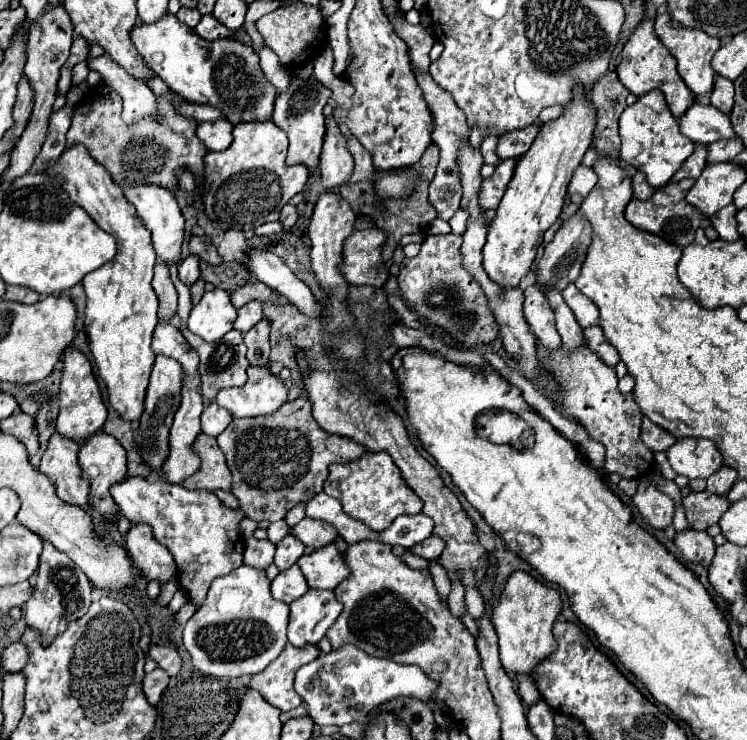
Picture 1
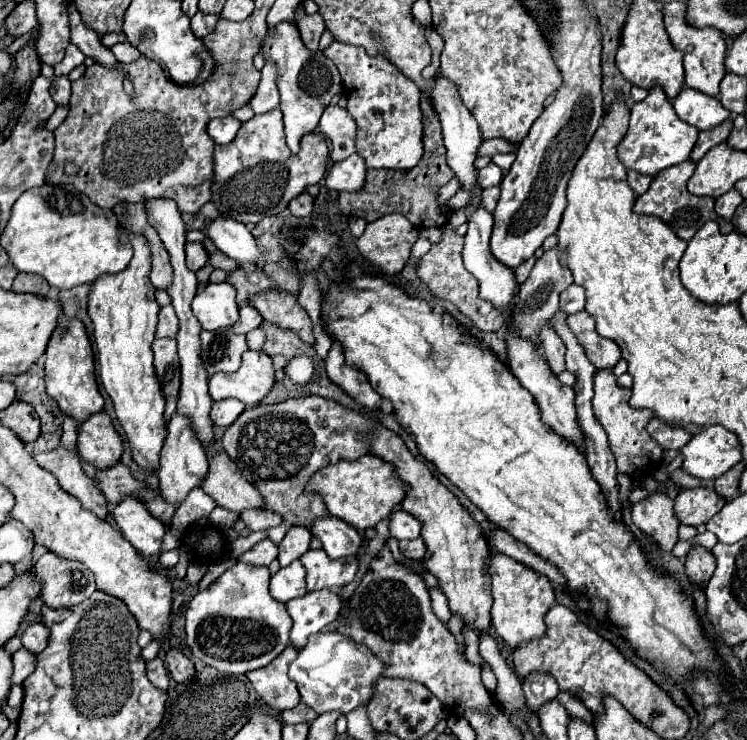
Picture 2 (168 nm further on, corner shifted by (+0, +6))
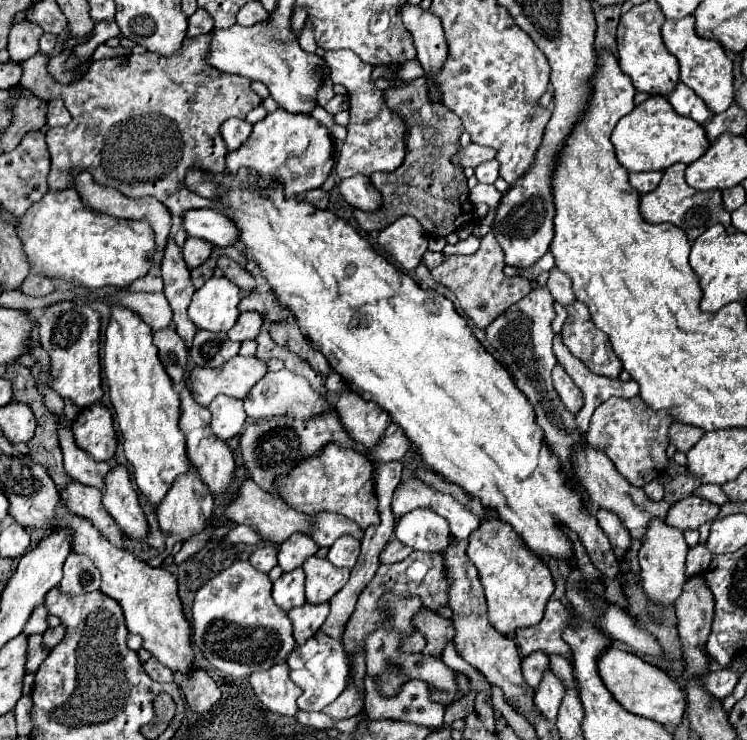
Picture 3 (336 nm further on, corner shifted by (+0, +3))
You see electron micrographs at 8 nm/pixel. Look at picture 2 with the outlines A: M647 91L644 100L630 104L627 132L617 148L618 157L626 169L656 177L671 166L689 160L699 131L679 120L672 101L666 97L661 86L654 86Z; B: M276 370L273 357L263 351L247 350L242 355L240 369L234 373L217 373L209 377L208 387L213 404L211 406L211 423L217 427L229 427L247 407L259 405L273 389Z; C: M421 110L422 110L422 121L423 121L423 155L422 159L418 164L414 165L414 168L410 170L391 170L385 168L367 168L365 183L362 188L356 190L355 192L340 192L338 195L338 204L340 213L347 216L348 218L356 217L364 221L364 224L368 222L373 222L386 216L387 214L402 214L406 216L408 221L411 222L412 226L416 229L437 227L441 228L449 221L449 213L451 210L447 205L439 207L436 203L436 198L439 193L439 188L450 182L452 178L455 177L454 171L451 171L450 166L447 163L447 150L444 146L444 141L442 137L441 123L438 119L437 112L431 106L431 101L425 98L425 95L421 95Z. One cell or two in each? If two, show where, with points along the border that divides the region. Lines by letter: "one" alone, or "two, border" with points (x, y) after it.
A: one
B: two, border (213, 401), (233, 397), (247, 406)
C: one

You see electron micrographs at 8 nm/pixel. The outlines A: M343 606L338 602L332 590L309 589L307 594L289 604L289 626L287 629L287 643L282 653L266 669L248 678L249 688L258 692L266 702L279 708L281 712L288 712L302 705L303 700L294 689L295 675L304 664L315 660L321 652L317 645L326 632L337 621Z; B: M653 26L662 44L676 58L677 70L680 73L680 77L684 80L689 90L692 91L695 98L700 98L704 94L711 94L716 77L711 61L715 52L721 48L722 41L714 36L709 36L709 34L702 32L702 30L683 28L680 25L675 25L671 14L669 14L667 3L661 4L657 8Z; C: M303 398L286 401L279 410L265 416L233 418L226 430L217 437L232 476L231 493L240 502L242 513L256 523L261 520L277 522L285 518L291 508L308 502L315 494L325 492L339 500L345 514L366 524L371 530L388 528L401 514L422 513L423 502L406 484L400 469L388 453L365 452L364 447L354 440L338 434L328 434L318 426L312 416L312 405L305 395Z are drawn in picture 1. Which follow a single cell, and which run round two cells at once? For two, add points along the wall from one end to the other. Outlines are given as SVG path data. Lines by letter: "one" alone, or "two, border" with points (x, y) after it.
A: two, border (287, 643), (297, 647), (306, 644), (316, 645)
B: one
C: two, border (365, 453), (355, 460), (332, 464), (322, 484), (323, 491)

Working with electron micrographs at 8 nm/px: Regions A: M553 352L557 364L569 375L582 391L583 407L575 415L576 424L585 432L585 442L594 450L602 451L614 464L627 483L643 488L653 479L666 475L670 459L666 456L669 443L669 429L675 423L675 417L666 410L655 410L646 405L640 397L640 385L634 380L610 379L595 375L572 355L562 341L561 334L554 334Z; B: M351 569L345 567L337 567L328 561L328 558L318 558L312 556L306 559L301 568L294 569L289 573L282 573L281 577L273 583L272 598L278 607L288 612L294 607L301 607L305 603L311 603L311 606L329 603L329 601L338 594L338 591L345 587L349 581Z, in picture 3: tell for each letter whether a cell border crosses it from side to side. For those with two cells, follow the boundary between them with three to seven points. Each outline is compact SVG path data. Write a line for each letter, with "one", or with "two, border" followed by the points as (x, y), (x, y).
A: two, border (639, 396), (636, 395), (629, 398), (611, 397), (604, 400), (591, 414), (586, 431)
B: two, border (301, 567), (304, 573), (304, 598), (307, 602)

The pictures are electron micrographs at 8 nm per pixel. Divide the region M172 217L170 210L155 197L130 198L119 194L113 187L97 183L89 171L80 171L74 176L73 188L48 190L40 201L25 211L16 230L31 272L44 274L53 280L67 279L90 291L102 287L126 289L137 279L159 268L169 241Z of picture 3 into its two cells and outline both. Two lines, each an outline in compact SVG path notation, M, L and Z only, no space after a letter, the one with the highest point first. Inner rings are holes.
M80 171L74 176L73 188L78 192L80 200L87 207L94 208L94 211L99 211L99 213L106 213L111 217L117 217L119 219L130 219L130 220L141 220L145 219L150 223L150 226L154 230L155 240L157 245L157 252L155 257L153 257L154 269L158 269L161 263L162 254L166 248L167 242L169 241L168 233L172 227L172 215L170 210L155 197L139 197L130 198L123 194L119 194L117 189L113 187L108 187L106 185L101 185L94 181L92 174L89 171Z
M74 188L48 190L40 201L34 203L25 211L25 215L19 218L16 230L31 266L31 272L44 274L46 278L67 279L68 282L81 284L90 291L102 287L126 289L137 279L154 271L153 257L157 252L157 245L150 223L145 219L119 219L94 211L94 208L82 203Z

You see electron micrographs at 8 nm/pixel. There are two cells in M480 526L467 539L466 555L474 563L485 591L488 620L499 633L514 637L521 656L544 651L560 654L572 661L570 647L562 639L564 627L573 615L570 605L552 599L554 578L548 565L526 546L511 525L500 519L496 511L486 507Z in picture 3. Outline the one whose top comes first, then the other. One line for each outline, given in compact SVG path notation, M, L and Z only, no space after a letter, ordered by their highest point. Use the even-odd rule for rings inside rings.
M486 507L480 526L467 539L466 555L474 563L485 591L488 620L499 633L513 637L516 630L537 625L544 616L546 603L555 590L548 565L526 546L511 525L500 519L496 511Z
M550 598L544 609L544 616L537 625L516 630L513 637L521 656L544 651L546 655L560 654L572 661L570 647L562 639L564 627L569 626L573 615L570 605Z

